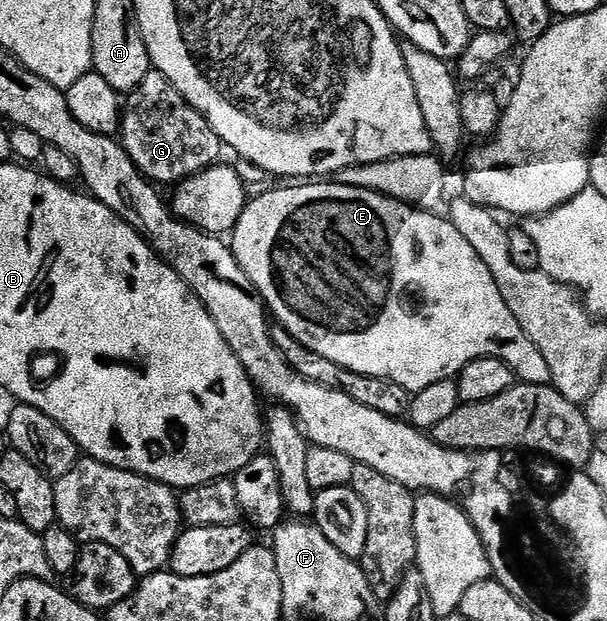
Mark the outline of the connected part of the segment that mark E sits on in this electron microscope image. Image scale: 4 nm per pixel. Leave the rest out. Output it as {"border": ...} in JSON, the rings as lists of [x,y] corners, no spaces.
{"border":[[[312,180],[307,184],[281,186],[284,186],[281,190],[268,190],[245,205],[236,229],[231,231],[230,245],[238,264],[252,281],[257,294],[264,299],[264,305],[270,311],[271,317],[283,326],[286,332],[290,332],[290,336],[294,336],[298,344],[310,348],[310,352],[318,352],[318,356],[326,356],[326,360],[350,372],[389,378],[409,392],[430,388],[430,384],[438,384],[438,380],[455,379],[460,370],[470,364],[470,360],[479,358],[501,358],[515,372],[521,383],[529,382],[539,386],[551,383],[550,368],[547,367],[542,352],[538,352],[530,336],[522,332],[522,324],[514,320],[514,312],[506,308],[506,300],[502,300],[502,292],[498,292],[498,284],[494,284],[490,268],[482,264],[482,256],[478,256],[478,252],[470,248],[470,243],[463,238],[462,232],[458,232],[458,228],[454,228],[454,224],[449,222],[447,217],[421,210],[378,192],[370,192],[366,188],[343,186],[334,180]]]}

